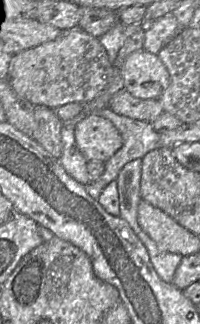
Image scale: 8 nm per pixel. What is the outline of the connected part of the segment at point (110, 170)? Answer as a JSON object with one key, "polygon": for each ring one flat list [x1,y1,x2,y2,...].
{"polygon":[[109,107,99,110,98,115,110,120,119,131,122,139,122,147,105,162,105,170,103,174,95,181,86,185,87,192,97,200,103,189,112,181,116,180,123,166,135,159,142,159,148,152,161,147,161,136,152,127,152,123,141,120,132,119,113,112]]}

